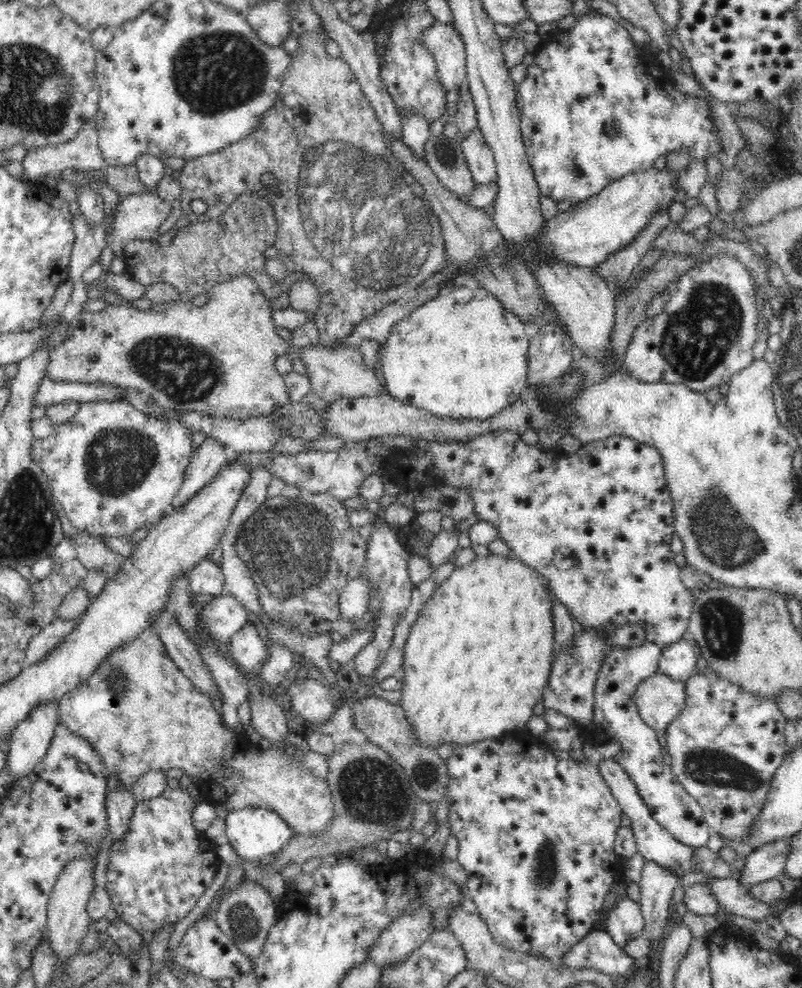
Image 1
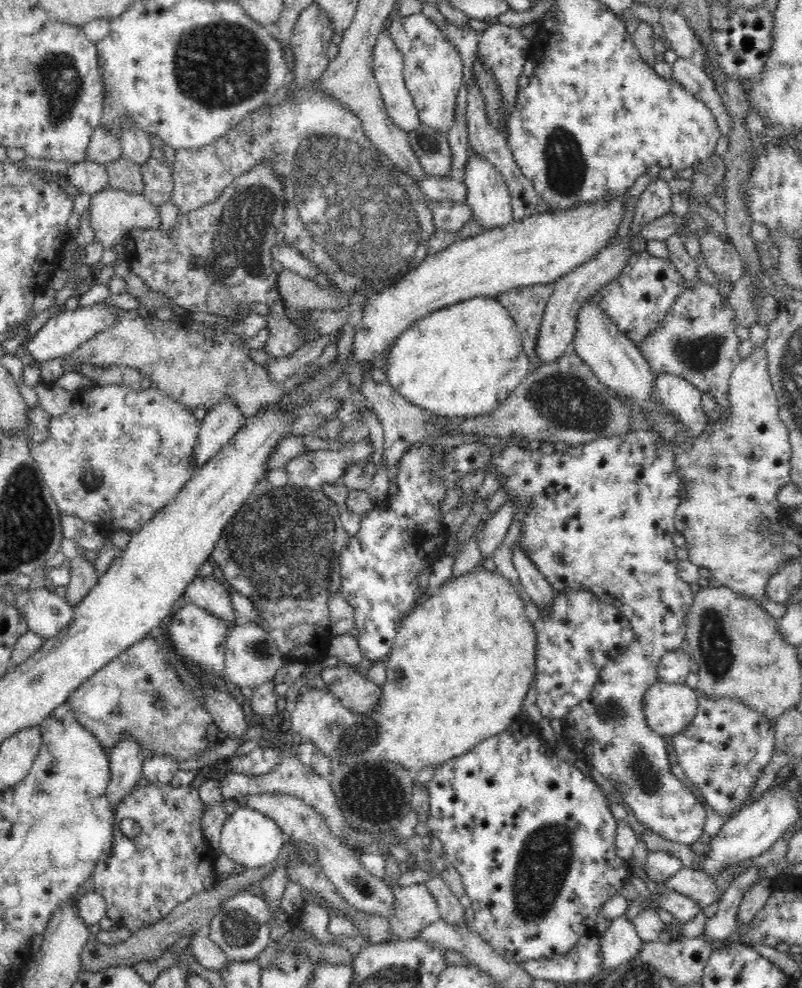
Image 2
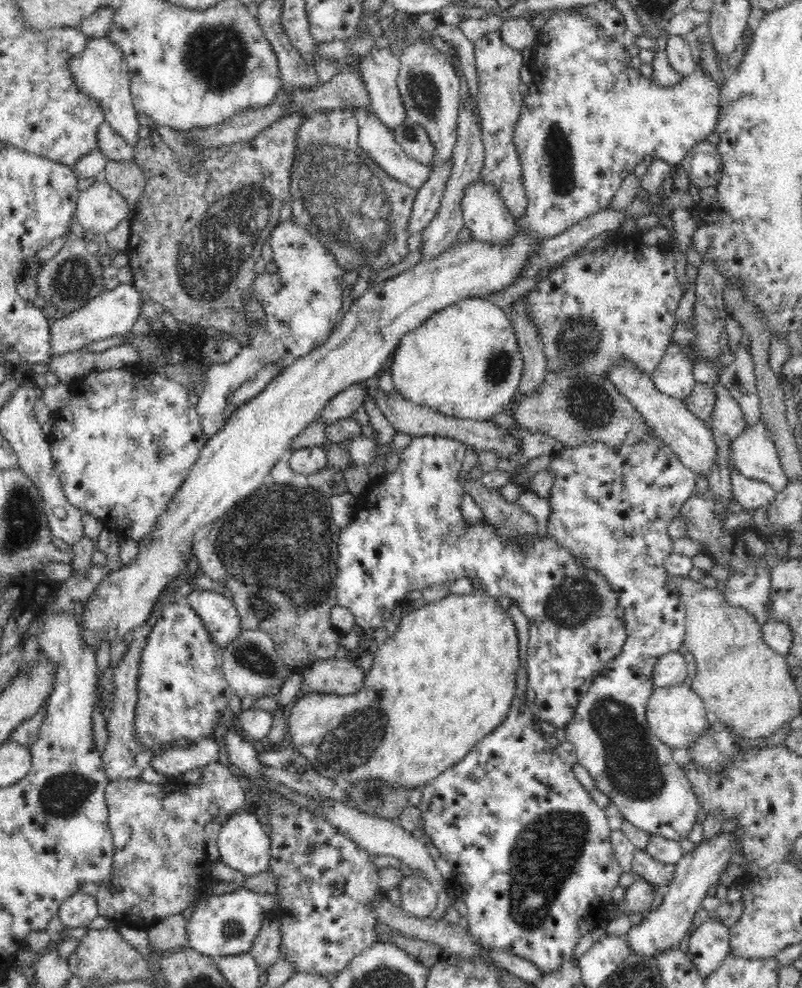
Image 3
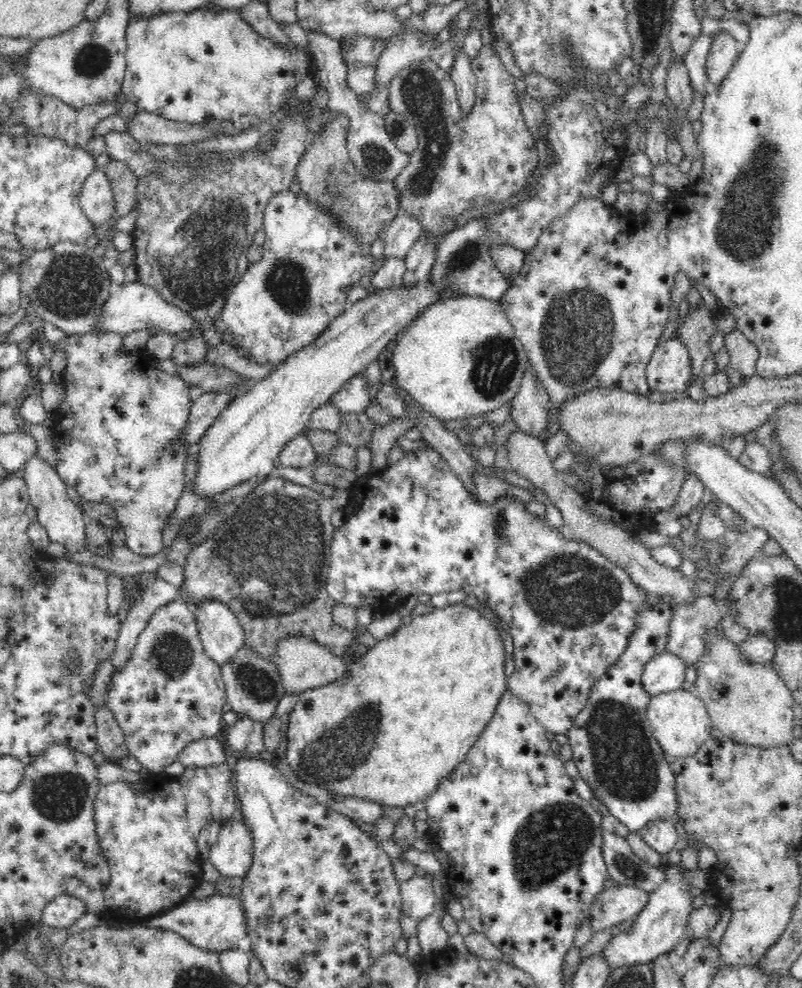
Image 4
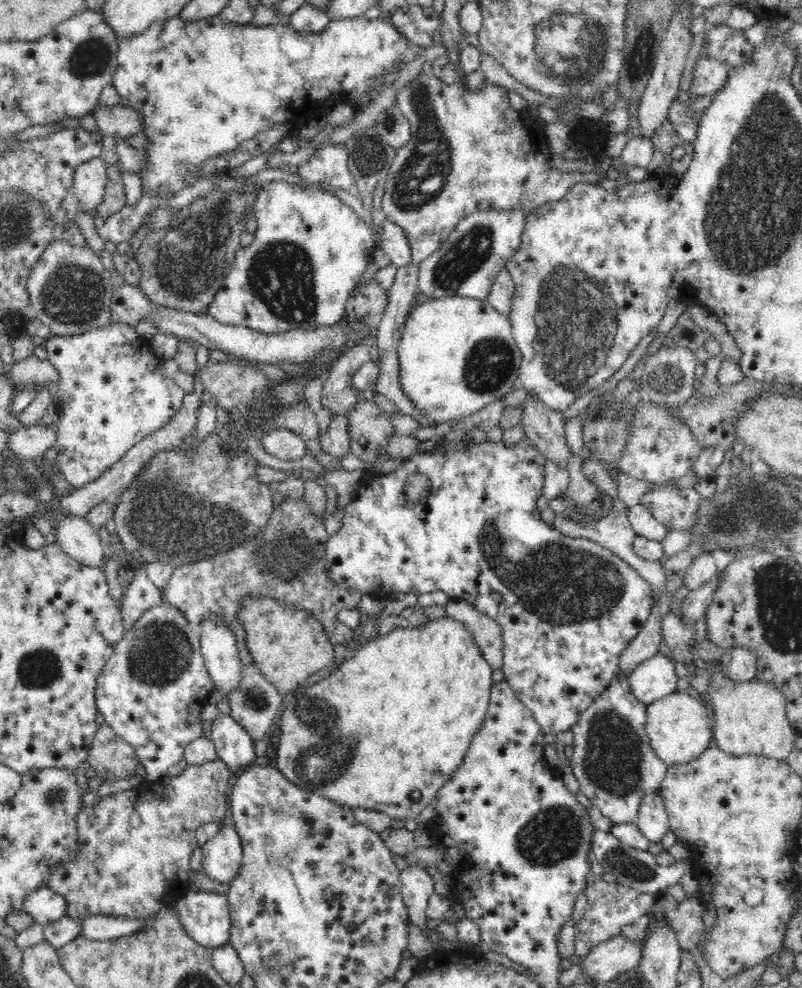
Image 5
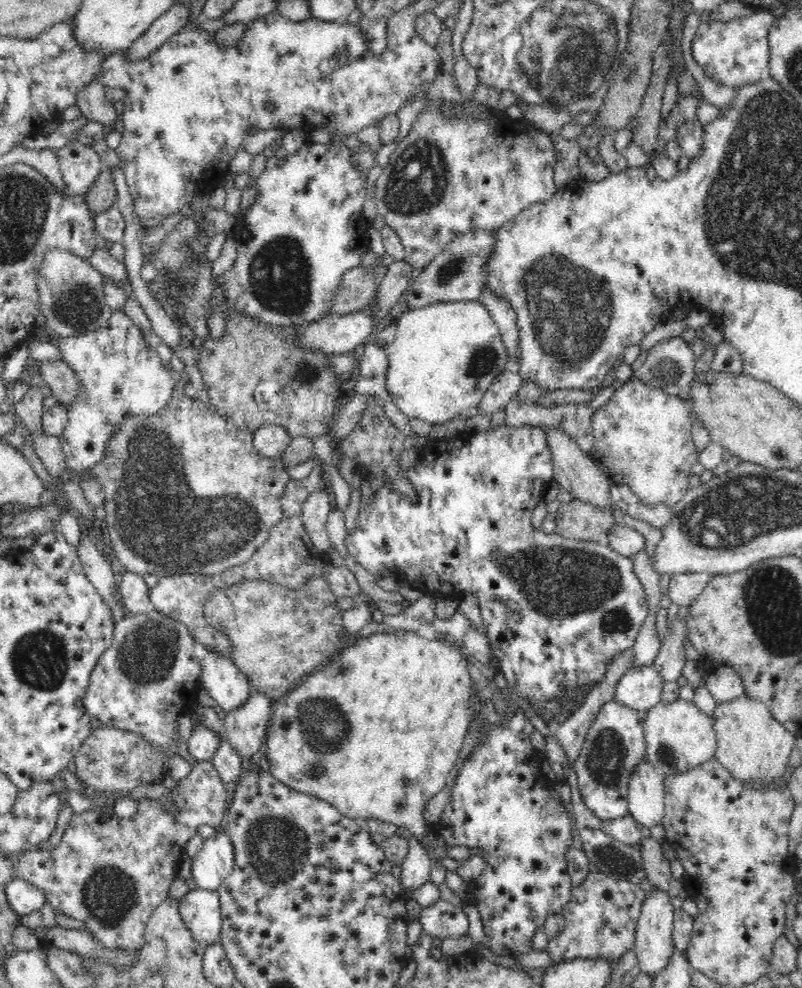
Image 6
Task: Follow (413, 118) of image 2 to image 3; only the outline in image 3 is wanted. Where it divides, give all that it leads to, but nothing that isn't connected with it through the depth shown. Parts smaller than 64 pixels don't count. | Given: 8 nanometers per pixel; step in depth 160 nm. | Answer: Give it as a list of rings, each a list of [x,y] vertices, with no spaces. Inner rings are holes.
[[[372,47],[362,57],[360,71],[373,113],[391,130],[407,119],[398,88],[400,59],[388,47]]]

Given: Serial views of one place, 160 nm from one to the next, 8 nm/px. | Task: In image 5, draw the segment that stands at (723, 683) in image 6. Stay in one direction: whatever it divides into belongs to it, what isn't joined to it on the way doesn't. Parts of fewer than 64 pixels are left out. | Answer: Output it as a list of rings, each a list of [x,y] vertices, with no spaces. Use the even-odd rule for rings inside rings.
[[[734,648],[724,653],[718,660],[724,667],[724,674],[734,683],[746,683],[756,677],[758,670],[756,655],[744,648]]]

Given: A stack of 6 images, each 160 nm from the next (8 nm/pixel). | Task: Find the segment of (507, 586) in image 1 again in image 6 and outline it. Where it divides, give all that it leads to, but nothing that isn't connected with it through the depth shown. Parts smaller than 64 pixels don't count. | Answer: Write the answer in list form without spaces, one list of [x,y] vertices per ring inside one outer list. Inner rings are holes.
[[[396,631],[394,634],[385,632],[372,633],[369,636],[358,638],[350,647],[342,648],[320,668],[305,678],[305,682],[286,696],[275,701],[272,718],[268,725],[266,742],[266,756],[269,762],[269,772],[282,784],[296,792],[302,792],[323,800],[336,808],[340,815],[362,821],[363,823],[375,819],[388,822],[402,828],[408,828],[411,834],[420,842],[426,838],[425,809],[429,800],[447,785],[447,778],[452,766],[458,760],[465,737],[470,730],[469,726],[474,716],[472,698],[478,698],[475,685],[471,679],[466,661],[453,641],[436,638],[424,639],[414,631]]]

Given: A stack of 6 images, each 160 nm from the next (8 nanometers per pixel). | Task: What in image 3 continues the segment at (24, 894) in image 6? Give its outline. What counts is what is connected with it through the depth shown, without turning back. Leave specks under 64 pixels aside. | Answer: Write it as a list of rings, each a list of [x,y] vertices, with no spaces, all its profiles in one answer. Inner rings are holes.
[[[82,891],[64,899],[58,909],[58,916],[66,928],[87,927],[99,915],[99,906],[95,895]]]

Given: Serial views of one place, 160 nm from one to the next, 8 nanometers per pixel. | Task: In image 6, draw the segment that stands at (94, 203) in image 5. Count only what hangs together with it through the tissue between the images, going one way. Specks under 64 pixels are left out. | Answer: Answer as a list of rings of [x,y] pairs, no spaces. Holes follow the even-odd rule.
[[[68,141],[56,151],[66,190],[70,194],[84,194],[90,190],[103,168],[101,156],[80,141]]]

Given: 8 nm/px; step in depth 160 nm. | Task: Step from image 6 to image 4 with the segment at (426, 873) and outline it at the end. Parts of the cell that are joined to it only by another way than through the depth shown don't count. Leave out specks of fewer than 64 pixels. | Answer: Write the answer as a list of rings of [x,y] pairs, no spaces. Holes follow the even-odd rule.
[[[414,875],[400,884],[401,908],[414,920],[421,921],[434,910],[434,887],[429,876]]]

